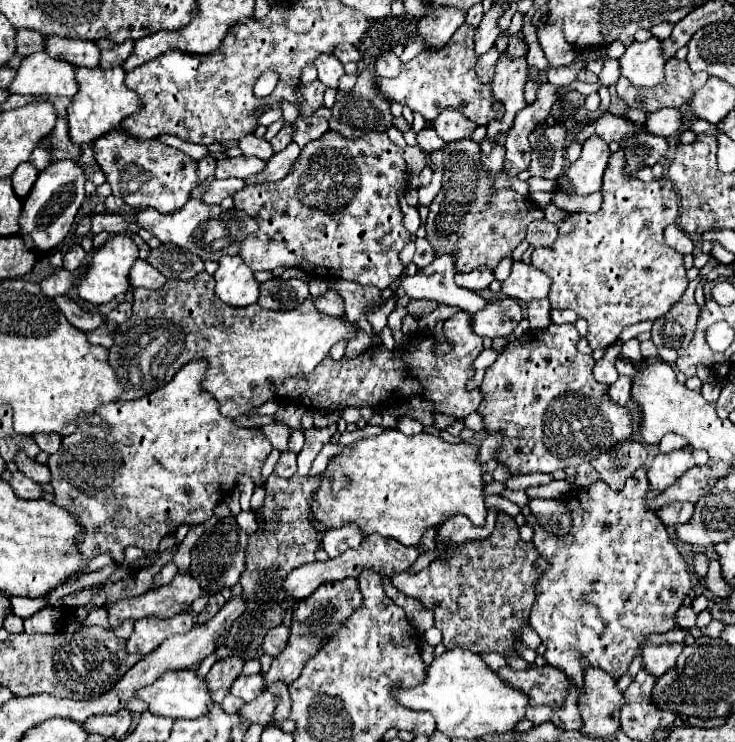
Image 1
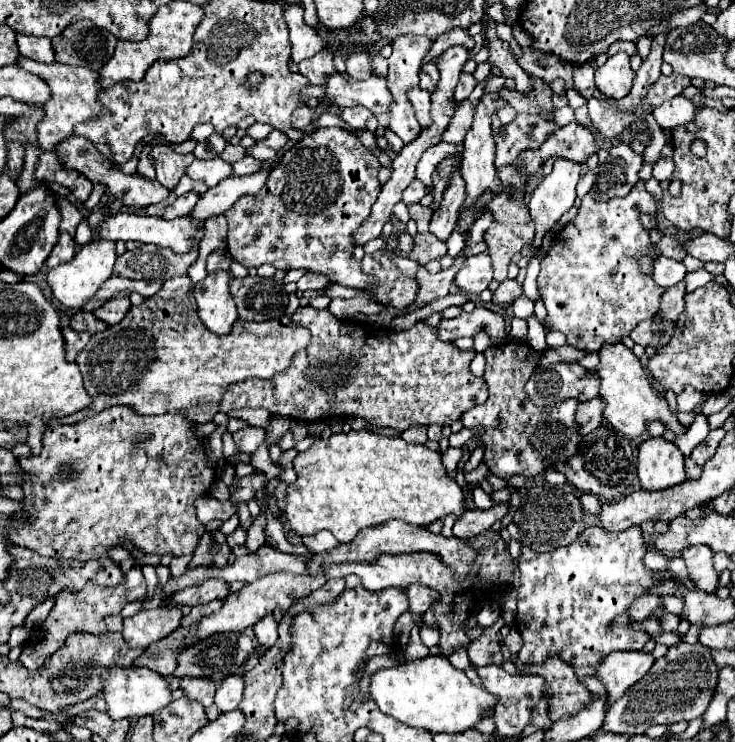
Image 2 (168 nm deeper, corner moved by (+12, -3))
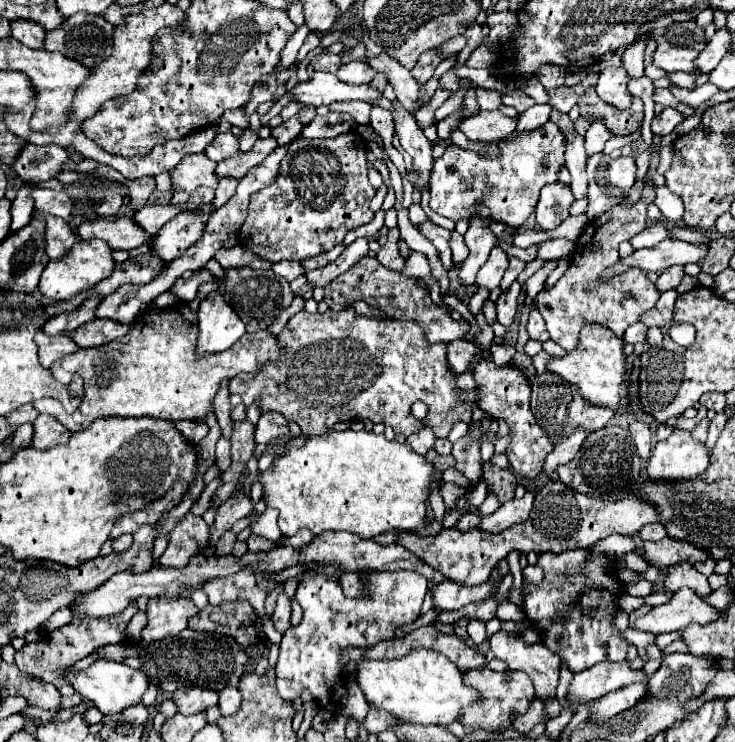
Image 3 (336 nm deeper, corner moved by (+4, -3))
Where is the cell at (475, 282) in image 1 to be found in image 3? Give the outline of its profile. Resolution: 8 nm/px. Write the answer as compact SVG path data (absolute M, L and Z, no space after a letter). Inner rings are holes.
M494 247L490 251L490 257L488 261L484 263L484 267L480 267L478 271L478 277L476 277L476 285L478 287L484 287L484 289L496 289L500 285L500 279L504 275L508 267L508 255L500 249L500 247Z

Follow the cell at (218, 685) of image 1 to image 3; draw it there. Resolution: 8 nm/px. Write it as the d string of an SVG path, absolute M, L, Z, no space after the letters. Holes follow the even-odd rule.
M180 687L172 695L174 703L178 705L178 711L184 715L206 711L208 707L218 705L218 693L200 689L200 687Z

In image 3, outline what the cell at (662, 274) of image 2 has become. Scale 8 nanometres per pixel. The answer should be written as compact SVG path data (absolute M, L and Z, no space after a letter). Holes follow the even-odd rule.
M674 265L674 267L666 269L666 271L664 271L664 273L658 277L658 281L656 281L656 287L658 287L658 291L676 289L676 287L680 285L682 277L684 277L684 267L680 267L680 265Z

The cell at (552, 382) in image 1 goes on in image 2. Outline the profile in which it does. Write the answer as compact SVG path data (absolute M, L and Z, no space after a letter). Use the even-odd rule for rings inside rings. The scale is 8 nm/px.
M510 341L504 345L488 347L484 351L484 357L484 381L488 383L490 397L486 403L468 409L462 415L462 423L464 427L486 427L486 433L478 439L486 443L484 463L488 465L490 473L502 479L508 479L512 475L534 477L554 467L558 461L576 455L580 435L574 427L574 413L578 403L574 399L568 399L556 407L540 409L526 397L524 385L530 379L532 371L536 371L542 353L532 351L532 347L526 343Z

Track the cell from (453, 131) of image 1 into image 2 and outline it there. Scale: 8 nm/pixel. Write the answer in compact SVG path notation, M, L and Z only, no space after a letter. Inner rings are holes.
M416 85L416 87L410 87L410 89L408 89L408 101L410 101L412 107L414 107L414 113L416 113L418 123L420 123L422 127L430 125L432 119L430 119L430 113L428 113L428 109L430 109L428 91L420 89L418 85Z

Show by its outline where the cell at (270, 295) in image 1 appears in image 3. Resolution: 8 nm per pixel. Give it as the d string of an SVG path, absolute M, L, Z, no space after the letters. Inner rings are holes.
M242 267L240 271L226 269L226 289L222 293L228 299L228 303L232 305L232 309L246 323L246 331L250 331L250 333L268 329L274 323L274 319L286 307L290 307L290 303L294 299L290 283L284 277L278 277L272 269L268 269L268 271L262 271L262 269L256 271L256 269L248 269L248 267Z

